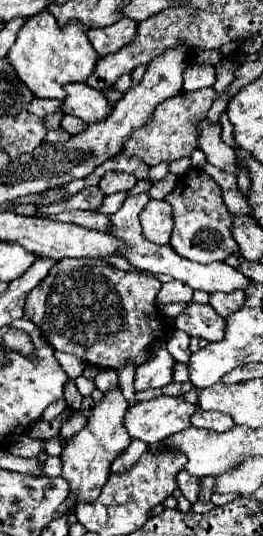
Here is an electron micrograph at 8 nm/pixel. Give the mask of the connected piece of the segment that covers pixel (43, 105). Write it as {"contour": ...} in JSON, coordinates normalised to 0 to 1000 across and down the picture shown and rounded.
{"contour":[[[133,183],[118,194],[110,194],[110,209],[118,213],[141,213],[141,216],[179,216],[179,213],[209,213],[209,209],[232,209],[240,213],[240,205],[232,205],[232,187],[148,187],[148,183]]]}

